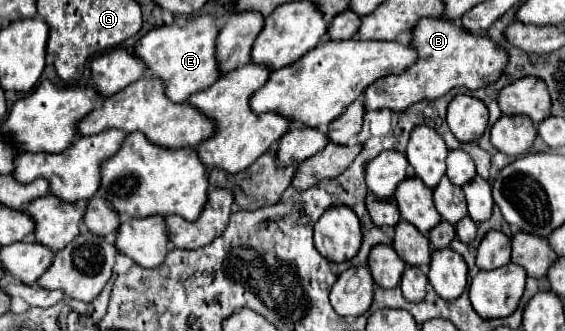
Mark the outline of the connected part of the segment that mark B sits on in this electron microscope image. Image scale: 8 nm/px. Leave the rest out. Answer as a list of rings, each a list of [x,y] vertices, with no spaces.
[[[423,17],[413,29],[413,47],[419,53],[419,59],[401,75],[389,75],[377,79],[369,89],[365,89],[365,109],[391,109],[403,111],[417,101],[431,101],[443,97],[453,87],[479,89],[501,77],[509,63],[509,53],[489,39],[487,35],[469,33],[457,21],[443,17]]]

